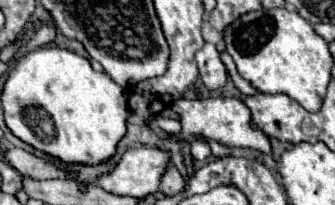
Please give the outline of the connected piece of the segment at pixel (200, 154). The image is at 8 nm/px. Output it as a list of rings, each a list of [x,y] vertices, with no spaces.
[[[193,141],[191,143],[191,156],[195,161],[203,161],[211,155],[211,150],[206,142]]]

